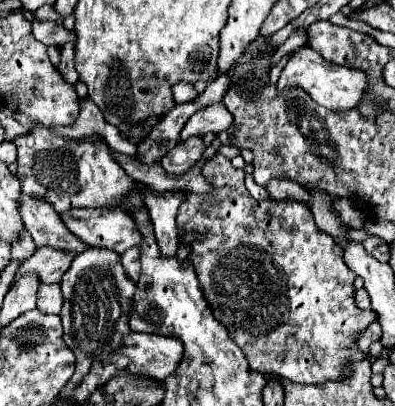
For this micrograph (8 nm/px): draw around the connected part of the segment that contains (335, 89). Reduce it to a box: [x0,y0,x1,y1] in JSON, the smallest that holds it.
[276,44,366,110]

